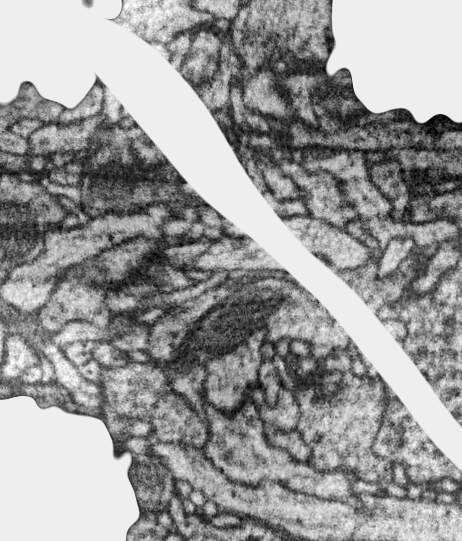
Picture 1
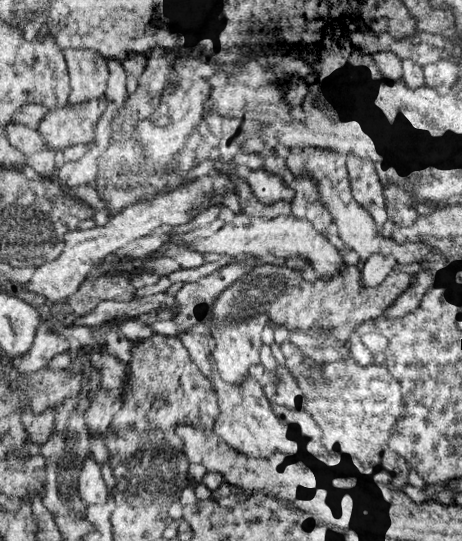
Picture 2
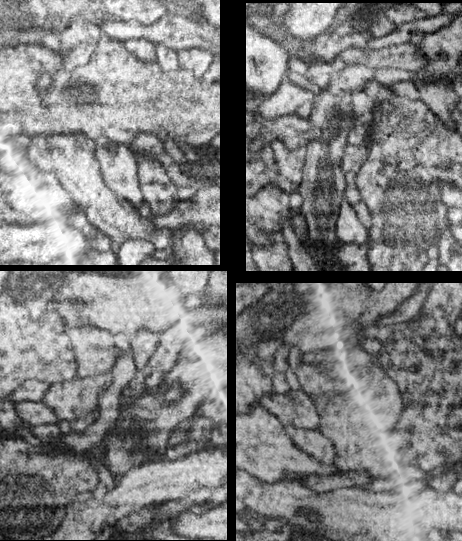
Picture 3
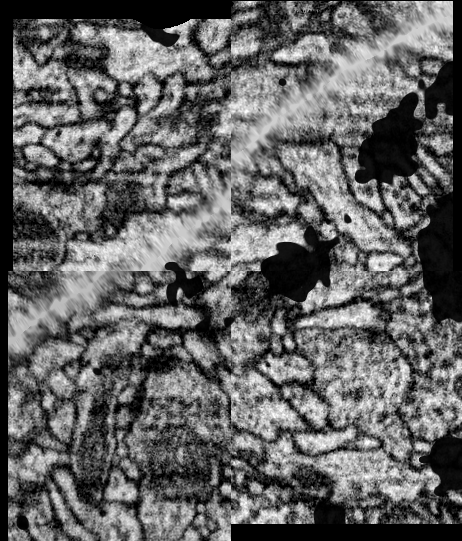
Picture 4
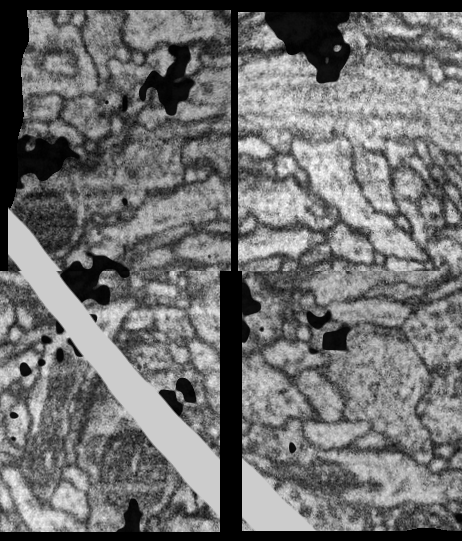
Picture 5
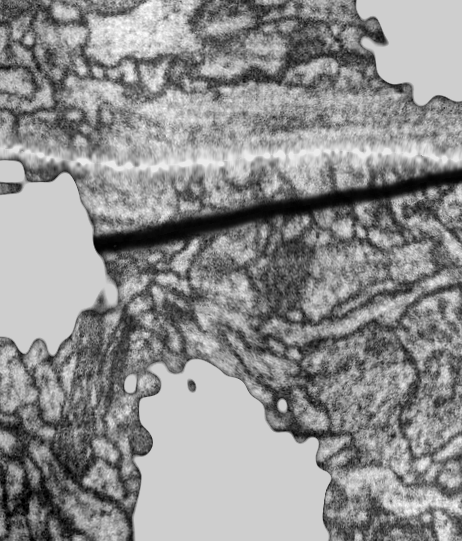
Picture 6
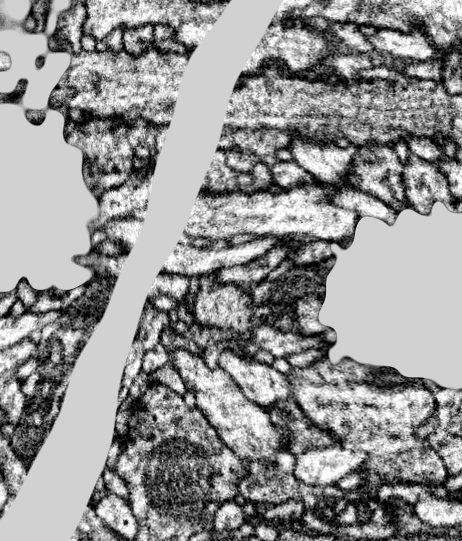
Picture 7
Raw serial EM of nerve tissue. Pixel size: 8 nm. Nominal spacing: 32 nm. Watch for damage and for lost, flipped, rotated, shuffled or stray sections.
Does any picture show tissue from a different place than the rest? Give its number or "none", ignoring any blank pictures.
none

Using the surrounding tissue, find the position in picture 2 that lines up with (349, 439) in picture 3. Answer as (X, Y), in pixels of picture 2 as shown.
(335, 420)

